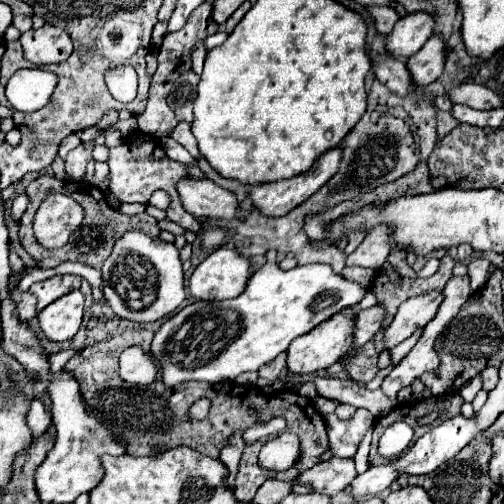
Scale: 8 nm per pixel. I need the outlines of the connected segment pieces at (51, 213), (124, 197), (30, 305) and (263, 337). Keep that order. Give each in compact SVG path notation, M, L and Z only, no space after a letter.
M50 192L34 216L34 236L44 248L60 248L80 226L83 208L62 193Z
M130 136L126 138L120 146L116 148L110 148L108 150L108 166L110 166L110 192L114 192L118 196L118 200L122 204L130 204L130 202L142 202L146 204L150 194L154 190L164 190L168 196L170 196L170 206L166 210L166 216L168 220L180 224L182 228L186 230L192 230L192 232L200 232L200 224L196 222L196 218L192 218L188 212L184 212L180 200L176 198L176 190L172 188L172 184L176 184L176 180L184 180L188 178L186 176L186 164L180 164L180 162L174 162L166 156L164 148L156 142L152 142L150 136L144 136L144 142L142 144L136 144L138 142L138 136Z
M16 280L16 286L12 288L12 300L16 300L20 318L22 318L24 322L30 322L30 320L36 316L36 296L34 296L34 294L20 294L20 290L18 290L18 280Z
M275 250L267 251L265 256L266 264L254 272L246 292L238 298L220 302L194 302L162 324L152 342L152 356L162 366L164 384L176 386L184 380L204 380L210 384L226 380L232 382L240 372L256 372L262 364L272 362L280 352L284 352L294 338L310 332L334 314L354 308L366 294L360 284L334 274L330 264L306 264L284 272L276 264Z

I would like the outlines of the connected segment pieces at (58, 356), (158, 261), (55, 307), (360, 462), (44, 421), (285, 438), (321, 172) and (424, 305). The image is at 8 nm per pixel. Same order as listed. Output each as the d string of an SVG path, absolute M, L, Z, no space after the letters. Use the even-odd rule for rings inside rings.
M69 349L49 355L48 361L50 364L51 371L56 372L62 369L69 361L69 359L72 358L76 353L78 353L77 350Z
M144 232L122 234L102 264L102 290L118 318L156 322L170 316L184 300L184 272L178 248Z
M72 290L64 294L64 298L58 298L52 304L48 304L38 314L38 320L46 338L54 342L64 342L78 332L82 316L84 316L84 296L80 290Z
M370 428L366 434L364 434L364 438L362 438L360 446L358 446L358 452L356 452L356 456L354 456L354 460L356 460L356 470L358 470L360 474L368 470L368 452L370 452L370 440L372 440L372 428Z
M32 400L32 408L28 412L28 426L32 428L34 436L40 436L50 424L52 424L52 418L46 412L46 408L42 406L42 402L40 400Z
M280 432L274 440L268 440L258 456L258 464L264 470L284 472L296 466L300 460L300 440L292 432Z
M334 148L334 150L324 152L324 156L320 156L320 160L316 160L316 164L306 174L302 174L298 178L294 176L294 178L288 178L288 180L276 180L276 182L268 182L268 184L262 184L262 186L260 184L252 186L248 190L252 208L256 208L262 216L268 216L268 218L286 216L298 204L308 200L308 196L312 196L312 192L316 192L320 186L324 186L338 172L338 164L340 164L340 148Z
M426 292L422 296L412 296L402 302L396 312L396 318L384 330L384 342L388 344L388 348L394 348L396 344L410 338L418 328L424 328L436 316L442 300L442 292Z

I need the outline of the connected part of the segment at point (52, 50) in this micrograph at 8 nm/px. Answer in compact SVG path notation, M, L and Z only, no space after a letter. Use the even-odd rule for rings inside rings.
M52 24L24 32L20 42L24 46L24 56L38 66L60 64L72 54L72 40L68 32Z

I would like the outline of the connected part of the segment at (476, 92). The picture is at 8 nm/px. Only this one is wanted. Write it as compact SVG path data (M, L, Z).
M460 84L448 92L448 98L452 104L466 104L474 110L492 110L500 108L500 98L478 84Z

